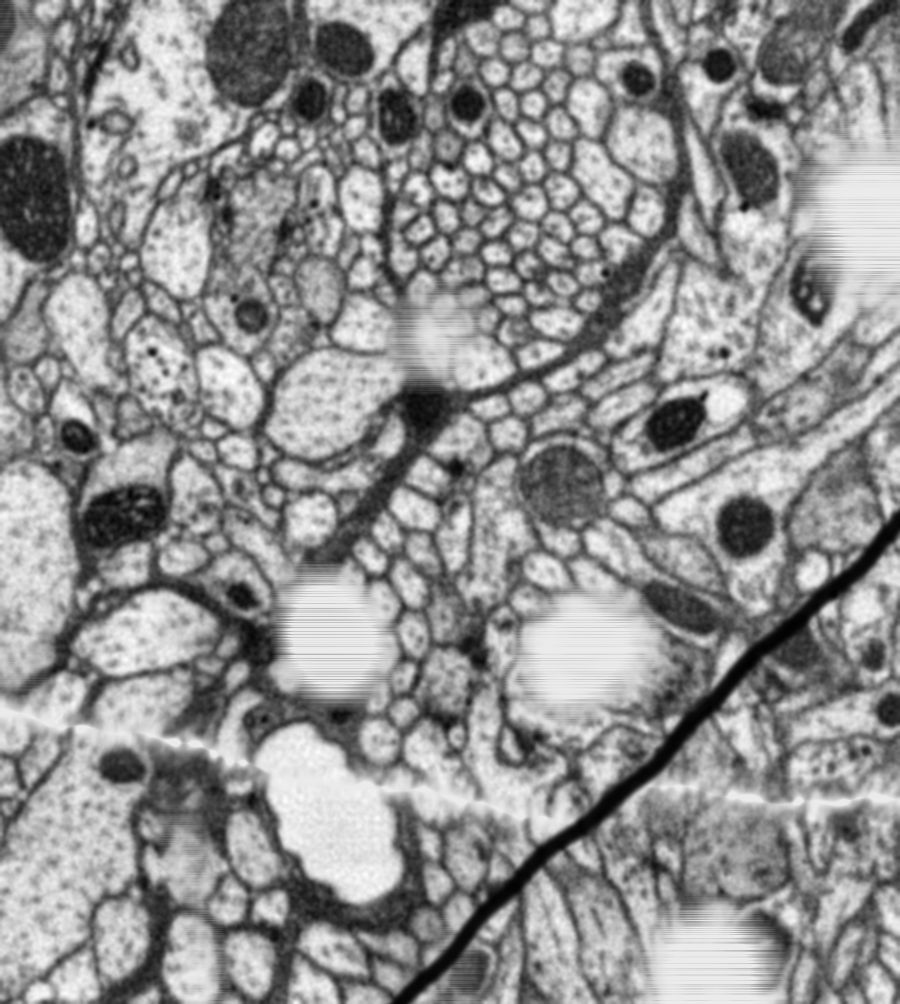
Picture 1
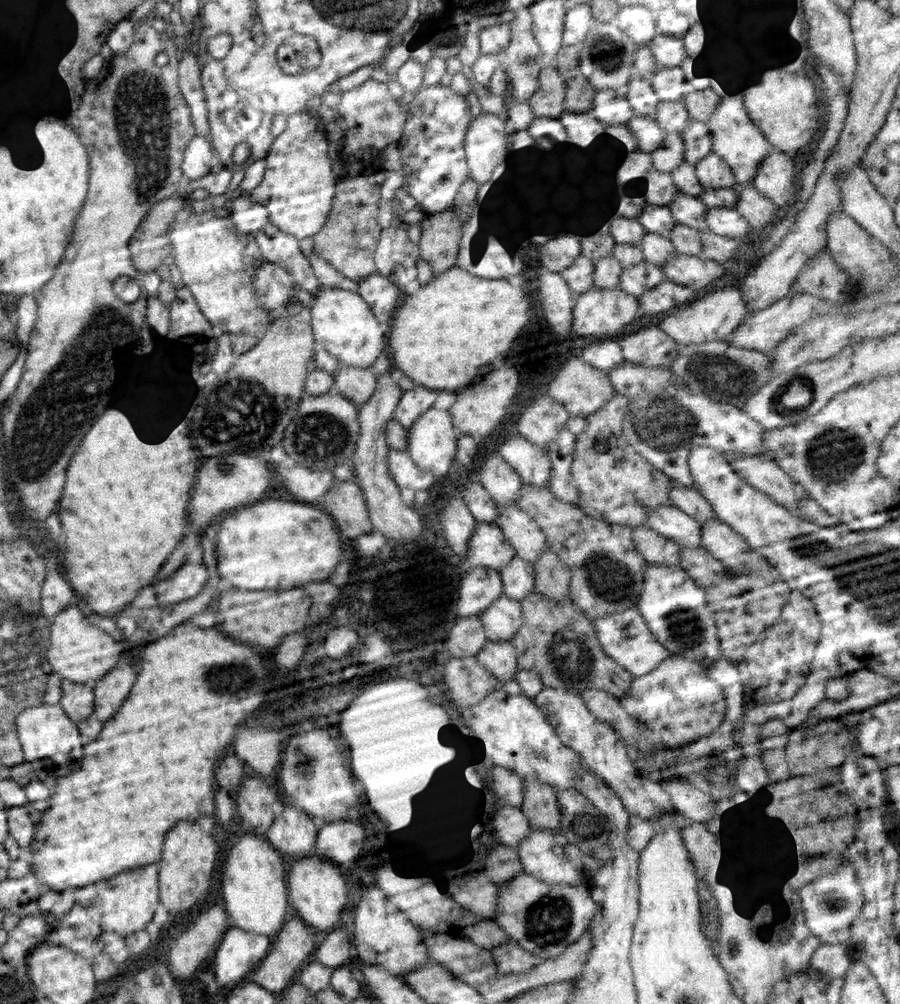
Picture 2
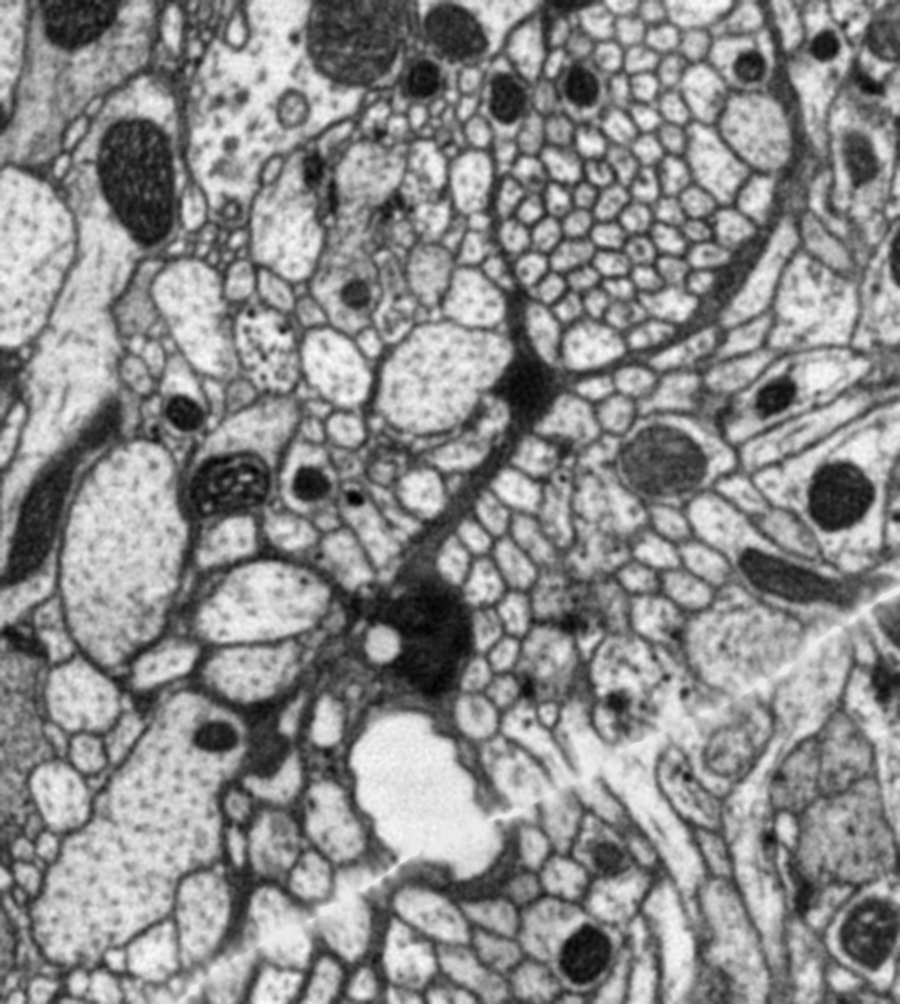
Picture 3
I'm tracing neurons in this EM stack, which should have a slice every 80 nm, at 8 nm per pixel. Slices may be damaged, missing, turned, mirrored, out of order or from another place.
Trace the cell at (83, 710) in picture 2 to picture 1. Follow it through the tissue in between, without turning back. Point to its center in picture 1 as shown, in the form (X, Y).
(0, 778)

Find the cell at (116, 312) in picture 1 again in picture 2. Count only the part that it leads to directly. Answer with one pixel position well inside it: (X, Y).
(249, 216)

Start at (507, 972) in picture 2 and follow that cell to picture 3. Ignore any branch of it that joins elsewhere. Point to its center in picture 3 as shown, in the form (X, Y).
(533, 984)

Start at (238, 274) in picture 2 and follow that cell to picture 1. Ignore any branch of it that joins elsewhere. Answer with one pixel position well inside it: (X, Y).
(78, 314)

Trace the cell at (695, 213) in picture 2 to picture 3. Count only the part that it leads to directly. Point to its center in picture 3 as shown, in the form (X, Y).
(667, 238)

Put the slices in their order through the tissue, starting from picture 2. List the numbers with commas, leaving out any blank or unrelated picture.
2, 3, 1

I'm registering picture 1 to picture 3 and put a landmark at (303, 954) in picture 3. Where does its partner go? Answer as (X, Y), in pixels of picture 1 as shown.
(214, 998)

